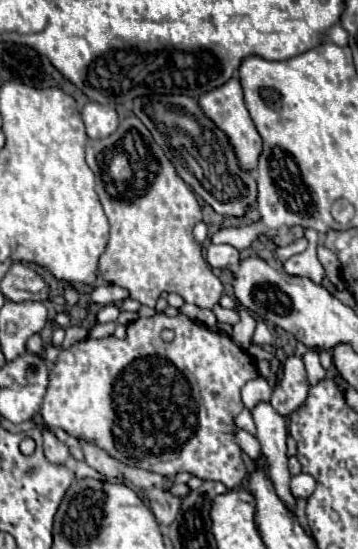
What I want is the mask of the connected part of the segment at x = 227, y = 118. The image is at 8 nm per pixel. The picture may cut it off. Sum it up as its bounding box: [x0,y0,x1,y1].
[200,77,262,171]

